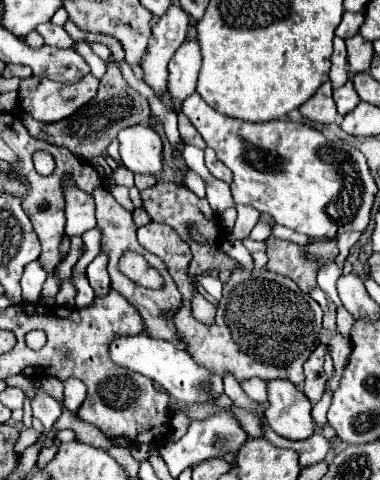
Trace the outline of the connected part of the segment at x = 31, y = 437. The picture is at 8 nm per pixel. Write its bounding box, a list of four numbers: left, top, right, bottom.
[16,426,40,452]

